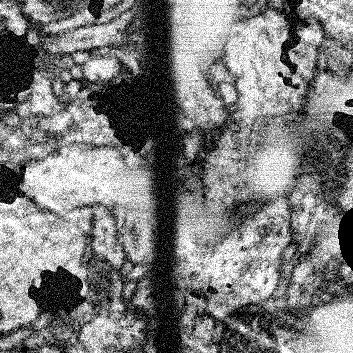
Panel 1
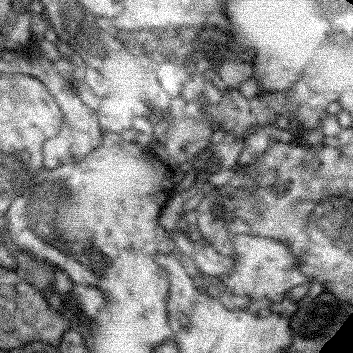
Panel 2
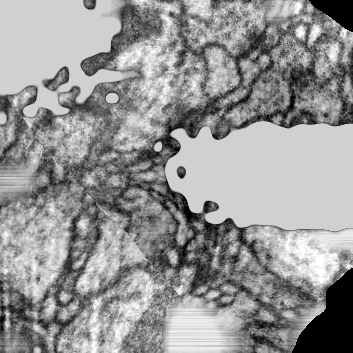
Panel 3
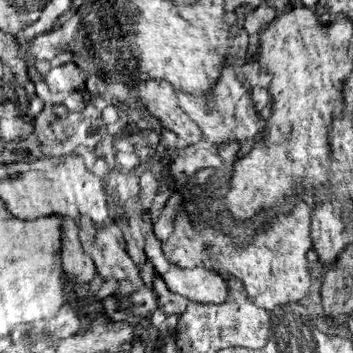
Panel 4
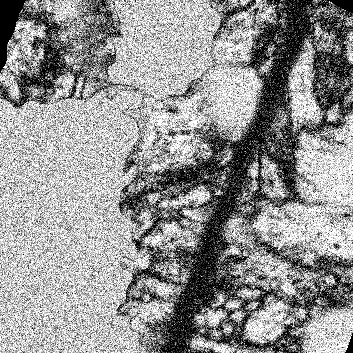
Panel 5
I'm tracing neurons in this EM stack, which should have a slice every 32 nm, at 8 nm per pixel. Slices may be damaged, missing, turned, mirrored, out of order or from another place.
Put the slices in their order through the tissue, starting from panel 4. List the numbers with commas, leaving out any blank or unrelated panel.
4, 1, 3, 5, 2

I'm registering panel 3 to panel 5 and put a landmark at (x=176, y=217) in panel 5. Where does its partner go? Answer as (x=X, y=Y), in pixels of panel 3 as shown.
(x=145, y=189)

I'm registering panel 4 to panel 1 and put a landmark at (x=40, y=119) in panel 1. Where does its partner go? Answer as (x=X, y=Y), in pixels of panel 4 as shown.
(x=9, y=137)

